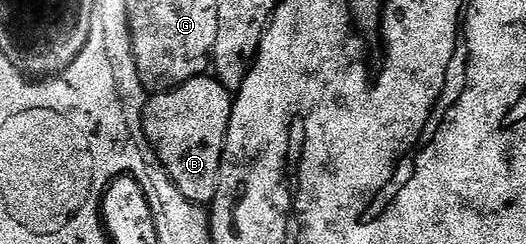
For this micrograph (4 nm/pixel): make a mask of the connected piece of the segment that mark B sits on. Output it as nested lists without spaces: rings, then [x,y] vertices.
[[[201,76],[183,82],[165,94],[151,95],[144,102],[145,136],[162,168],[186,200],[210,204],[218,192],[218,172],[233,101],[233,95],[215,77]]]

